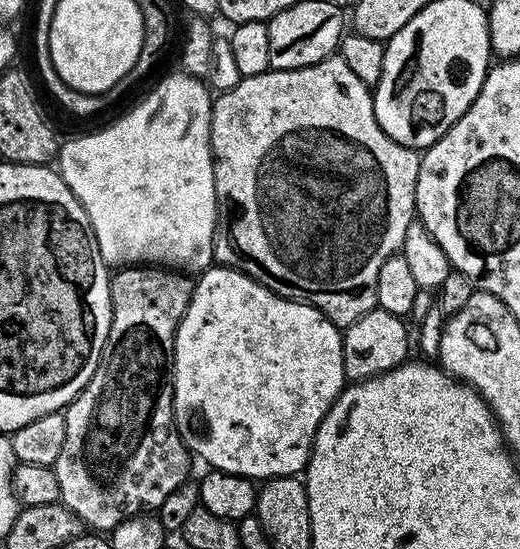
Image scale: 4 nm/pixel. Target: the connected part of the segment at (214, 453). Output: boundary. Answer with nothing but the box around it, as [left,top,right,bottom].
[172,266,348,482]

